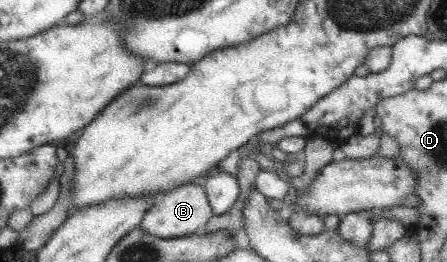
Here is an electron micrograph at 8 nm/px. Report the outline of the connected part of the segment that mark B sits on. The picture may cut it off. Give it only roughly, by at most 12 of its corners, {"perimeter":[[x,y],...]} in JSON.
{"perimeter":[[201,183],[156,195],[138,227],[156,238],[201,232],[212,215]]}

